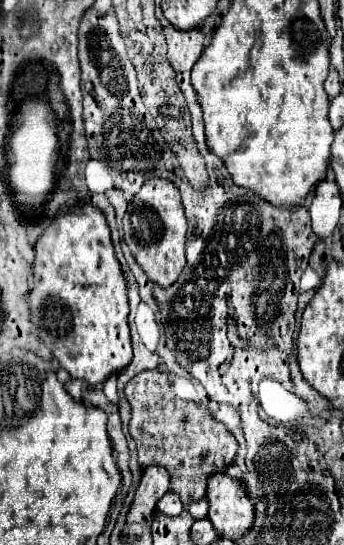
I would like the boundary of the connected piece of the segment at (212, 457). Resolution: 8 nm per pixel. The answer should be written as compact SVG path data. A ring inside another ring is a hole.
M145 370L129 380L125 386L125 398L131 406L129 434L137 444L139 464L163 466L171 476L169 490L181 496L185 508L205 498L207 480L217 472L225 472L227 466L233 464L237 456L237 440L223 424L213 420L203 406L175 398L169 390L167 374L161 374L159 370Z

